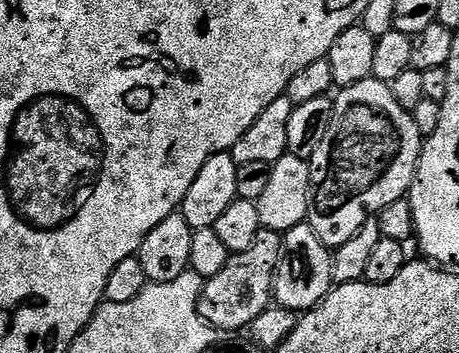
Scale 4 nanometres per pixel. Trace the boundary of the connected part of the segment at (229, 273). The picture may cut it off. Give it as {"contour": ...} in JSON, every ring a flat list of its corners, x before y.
{"contour":[[262,231,255,238,255,242,251,246,251,250,243,250,242,252,234,252,229,257,227,266,223,266,223,270,219,270,219,274,215,274,210,280,204,281,201,289,201,297,199,298,199,314,212,328,220,330,222,333,233,332,229,334,237,334,240,330,248,329,250,324,255,322,255,318,259,318,259,314,263,314,263,310,267,310,274,303,273,298,273,279,277,273,277,267,281,261,283,251,283,236,279,232]]}

